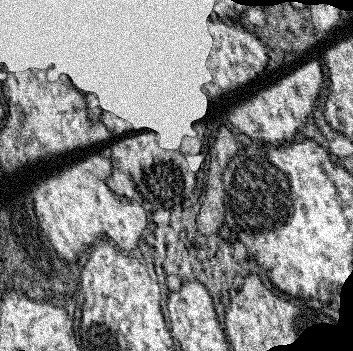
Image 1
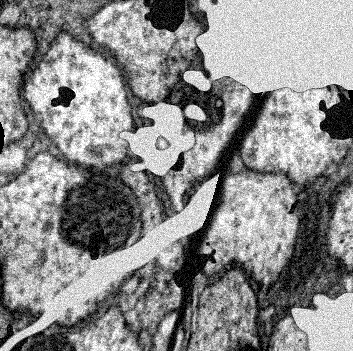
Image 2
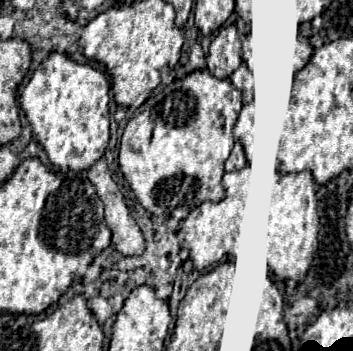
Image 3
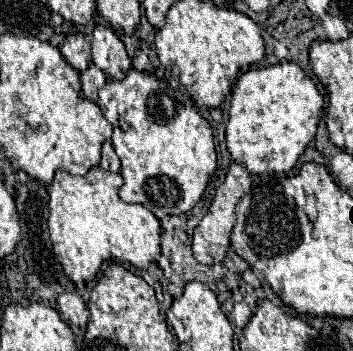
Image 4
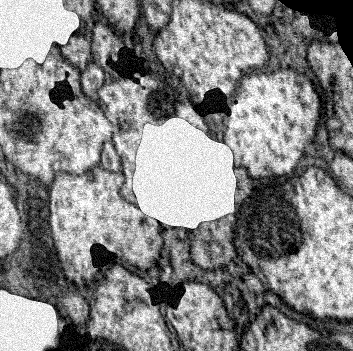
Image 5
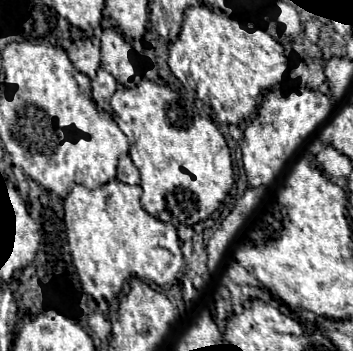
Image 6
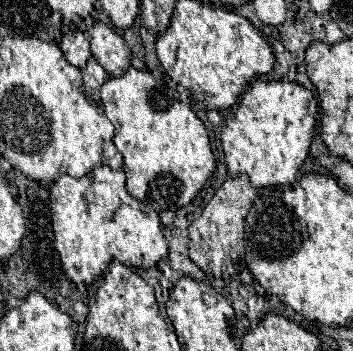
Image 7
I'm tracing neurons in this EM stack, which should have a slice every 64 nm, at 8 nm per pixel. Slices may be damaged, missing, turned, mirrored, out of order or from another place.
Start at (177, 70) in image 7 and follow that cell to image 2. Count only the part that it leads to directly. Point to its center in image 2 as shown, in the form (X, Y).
(153, 37)

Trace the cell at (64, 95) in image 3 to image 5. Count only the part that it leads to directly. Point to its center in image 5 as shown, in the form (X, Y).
(272, 119)

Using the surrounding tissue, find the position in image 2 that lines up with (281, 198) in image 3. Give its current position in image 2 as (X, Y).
(259, 200)

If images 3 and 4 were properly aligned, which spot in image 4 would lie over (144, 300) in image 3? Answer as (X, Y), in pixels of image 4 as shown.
(196, 301)

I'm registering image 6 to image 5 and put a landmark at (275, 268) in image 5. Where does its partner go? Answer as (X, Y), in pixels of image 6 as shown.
(260, 256)

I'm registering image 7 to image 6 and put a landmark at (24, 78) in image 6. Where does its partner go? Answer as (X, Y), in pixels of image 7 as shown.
(17, 72)

